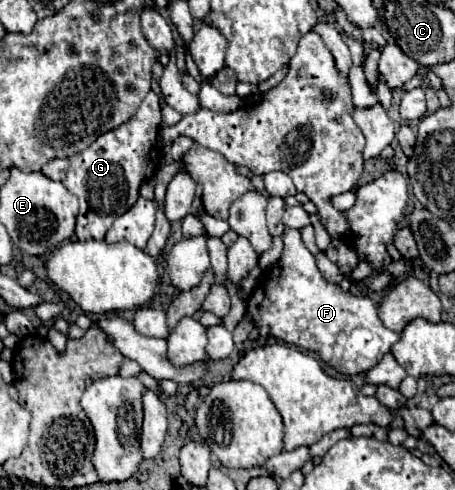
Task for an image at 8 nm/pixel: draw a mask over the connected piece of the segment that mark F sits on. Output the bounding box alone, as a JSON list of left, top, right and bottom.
[246,229,400,375]

